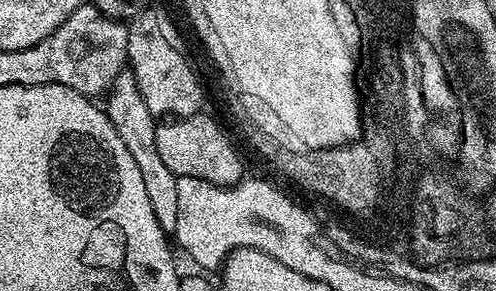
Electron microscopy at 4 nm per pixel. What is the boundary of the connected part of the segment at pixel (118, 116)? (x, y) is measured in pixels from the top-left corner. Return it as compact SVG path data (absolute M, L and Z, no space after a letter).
M131 70L121 71L113 81L106 96L108 119L114 125L118 137L130 149L130 157L138 164L142 173L142 181L146 185L146 194L150 197L150 209L154 209L154 217L158 217L158 225L162 225L165 235L175 236L178 229L178 177L170 169L166 169L166 161L162 161L156 148L157 116L150 113L146 101L142 97L140 87L136 84L136 76Z

